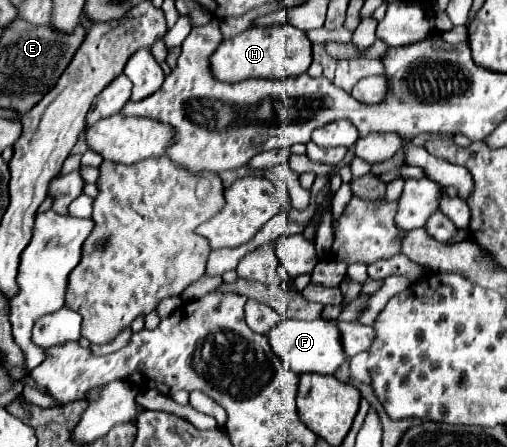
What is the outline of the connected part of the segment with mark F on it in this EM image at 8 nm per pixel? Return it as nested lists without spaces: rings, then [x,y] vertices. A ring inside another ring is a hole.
[[[285,318],[267,334],[267,338],[269,338],[273,352],[279,356],[279,360],[285,366],[289,366],[297,376],[333,374],[345,360],[345,352],[343,352],[343,346],[339,340],[339,330],[337,330],[335,322],[325,322],[325,320],[301,322],[301,320]]]

